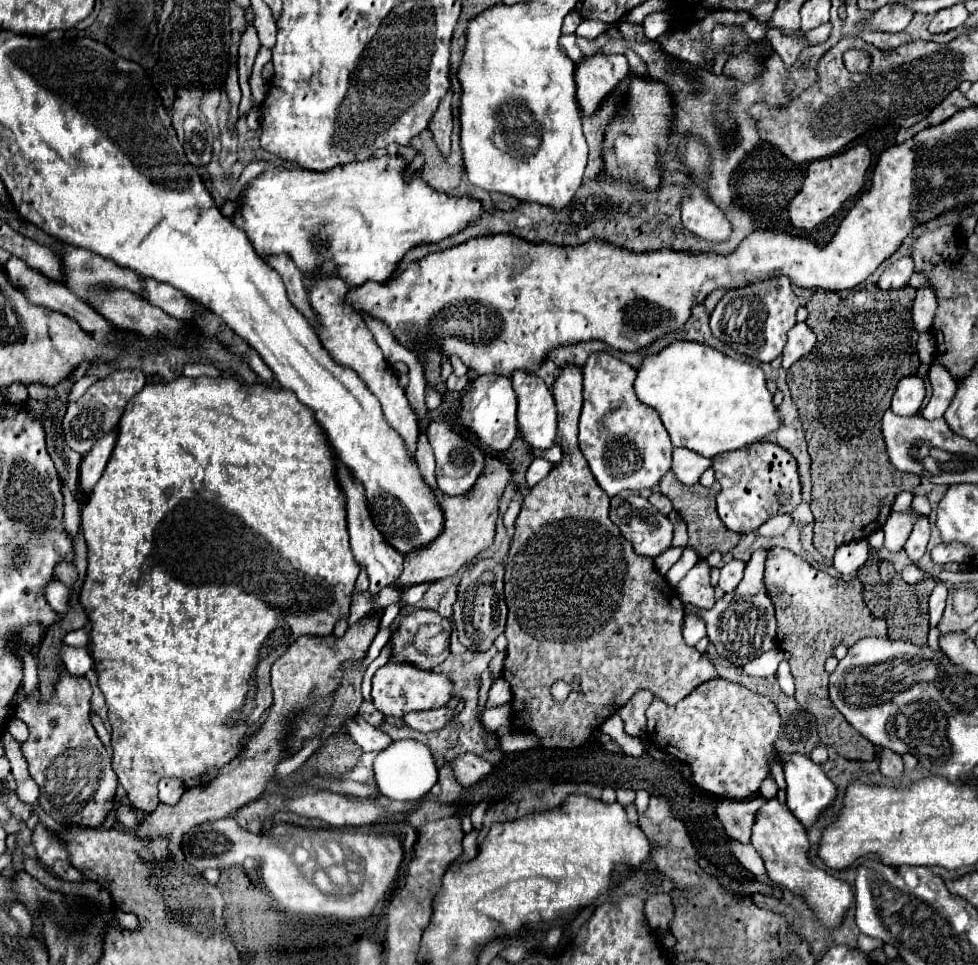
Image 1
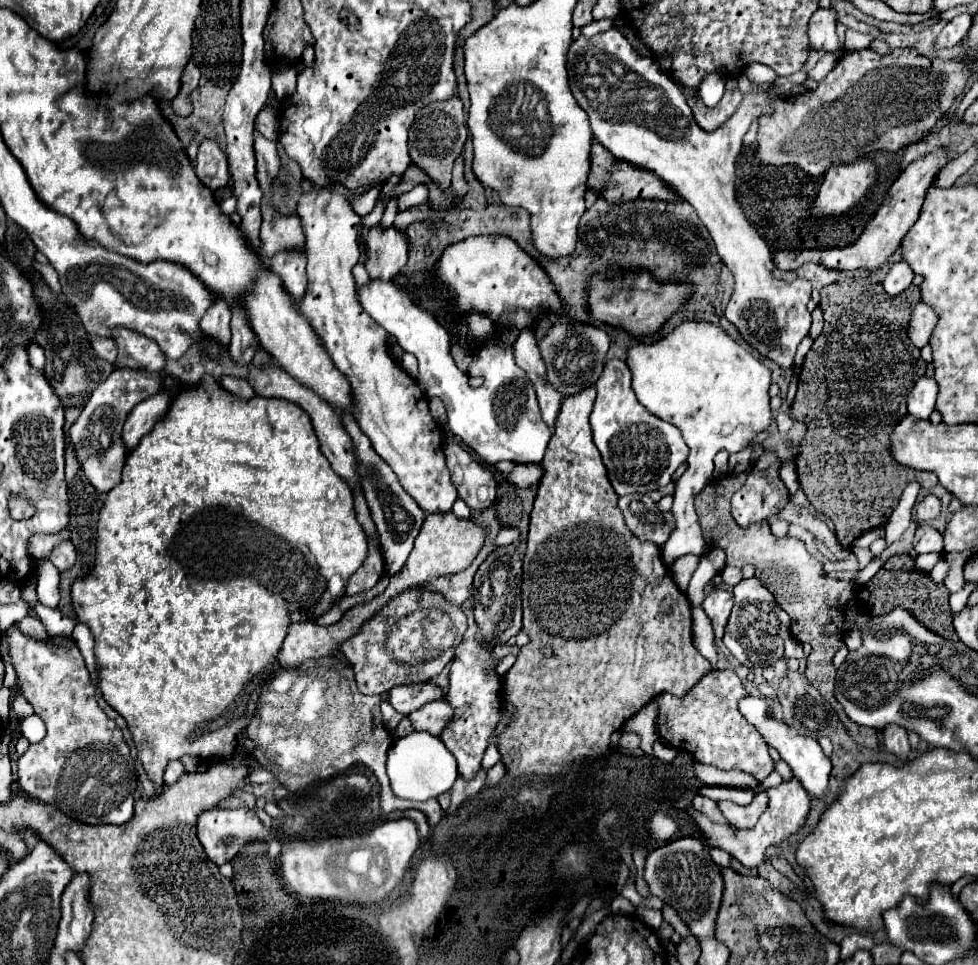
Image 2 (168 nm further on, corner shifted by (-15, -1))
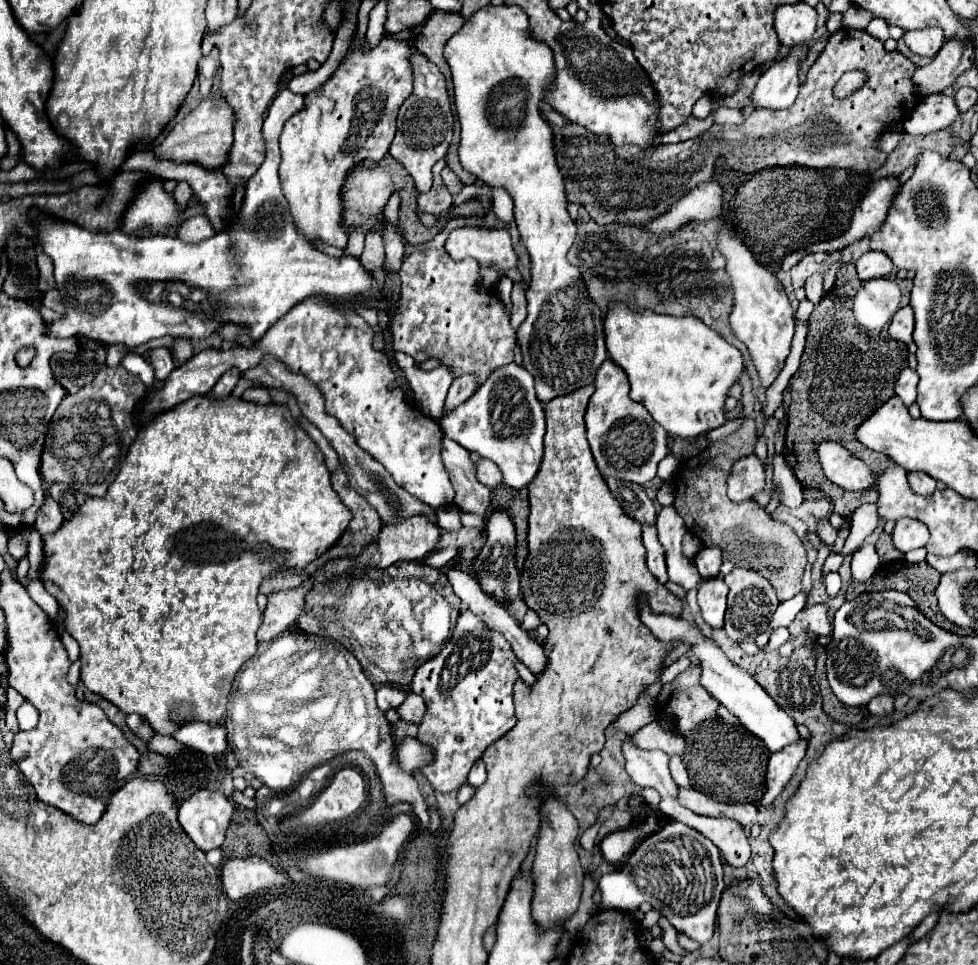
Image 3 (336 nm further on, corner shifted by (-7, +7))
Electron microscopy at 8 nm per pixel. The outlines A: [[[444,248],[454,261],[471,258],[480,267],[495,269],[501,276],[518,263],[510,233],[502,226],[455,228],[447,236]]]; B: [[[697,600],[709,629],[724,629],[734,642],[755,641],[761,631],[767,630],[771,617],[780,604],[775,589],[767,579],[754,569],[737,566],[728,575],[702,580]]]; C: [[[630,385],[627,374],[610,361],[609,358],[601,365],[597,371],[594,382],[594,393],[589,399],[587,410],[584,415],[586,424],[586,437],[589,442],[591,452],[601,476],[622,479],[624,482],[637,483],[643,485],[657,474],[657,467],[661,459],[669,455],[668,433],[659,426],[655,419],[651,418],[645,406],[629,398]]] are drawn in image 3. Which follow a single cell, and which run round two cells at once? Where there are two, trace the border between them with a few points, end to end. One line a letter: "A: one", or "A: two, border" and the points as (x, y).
A: one
B: two, border (722, 576), (722, 580), (727, 586), (723, 616), (724, 628)
C: one

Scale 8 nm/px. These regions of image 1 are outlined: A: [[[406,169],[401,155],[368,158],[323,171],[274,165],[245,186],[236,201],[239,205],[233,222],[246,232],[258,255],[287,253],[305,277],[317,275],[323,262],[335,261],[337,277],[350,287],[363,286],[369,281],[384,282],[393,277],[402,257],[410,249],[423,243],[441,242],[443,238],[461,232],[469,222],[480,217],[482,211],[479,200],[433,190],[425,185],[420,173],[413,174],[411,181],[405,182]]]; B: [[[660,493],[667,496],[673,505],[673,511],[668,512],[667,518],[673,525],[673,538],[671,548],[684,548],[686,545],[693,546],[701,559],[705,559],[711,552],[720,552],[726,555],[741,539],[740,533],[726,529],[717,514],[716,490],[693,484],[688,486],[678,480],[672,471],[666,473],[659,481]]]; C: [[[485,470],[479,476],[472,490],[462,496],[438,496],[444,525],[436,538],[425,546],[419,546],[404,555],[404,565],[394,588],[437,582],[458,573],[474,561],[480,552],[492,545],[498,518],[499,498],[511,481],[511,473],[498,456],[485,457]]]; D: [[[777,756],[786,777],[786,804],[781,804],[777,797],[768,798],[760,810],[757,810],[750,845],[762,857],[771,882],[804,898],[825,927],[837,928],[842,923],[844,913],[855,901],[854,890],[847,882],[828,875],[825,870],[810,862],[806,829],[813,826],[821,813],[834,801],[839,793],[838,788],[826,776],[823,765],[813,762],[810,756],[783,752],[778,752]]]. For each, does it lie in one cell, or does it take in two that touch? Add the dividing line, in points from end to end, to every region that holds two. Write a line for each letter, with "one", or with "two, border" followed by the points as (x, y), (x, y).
A: one
B: two, border (673, 511), (678, 514), (686, 527), (689, 544)
C: one
D: two, border (787, 804), (787, 807), (805, 829)

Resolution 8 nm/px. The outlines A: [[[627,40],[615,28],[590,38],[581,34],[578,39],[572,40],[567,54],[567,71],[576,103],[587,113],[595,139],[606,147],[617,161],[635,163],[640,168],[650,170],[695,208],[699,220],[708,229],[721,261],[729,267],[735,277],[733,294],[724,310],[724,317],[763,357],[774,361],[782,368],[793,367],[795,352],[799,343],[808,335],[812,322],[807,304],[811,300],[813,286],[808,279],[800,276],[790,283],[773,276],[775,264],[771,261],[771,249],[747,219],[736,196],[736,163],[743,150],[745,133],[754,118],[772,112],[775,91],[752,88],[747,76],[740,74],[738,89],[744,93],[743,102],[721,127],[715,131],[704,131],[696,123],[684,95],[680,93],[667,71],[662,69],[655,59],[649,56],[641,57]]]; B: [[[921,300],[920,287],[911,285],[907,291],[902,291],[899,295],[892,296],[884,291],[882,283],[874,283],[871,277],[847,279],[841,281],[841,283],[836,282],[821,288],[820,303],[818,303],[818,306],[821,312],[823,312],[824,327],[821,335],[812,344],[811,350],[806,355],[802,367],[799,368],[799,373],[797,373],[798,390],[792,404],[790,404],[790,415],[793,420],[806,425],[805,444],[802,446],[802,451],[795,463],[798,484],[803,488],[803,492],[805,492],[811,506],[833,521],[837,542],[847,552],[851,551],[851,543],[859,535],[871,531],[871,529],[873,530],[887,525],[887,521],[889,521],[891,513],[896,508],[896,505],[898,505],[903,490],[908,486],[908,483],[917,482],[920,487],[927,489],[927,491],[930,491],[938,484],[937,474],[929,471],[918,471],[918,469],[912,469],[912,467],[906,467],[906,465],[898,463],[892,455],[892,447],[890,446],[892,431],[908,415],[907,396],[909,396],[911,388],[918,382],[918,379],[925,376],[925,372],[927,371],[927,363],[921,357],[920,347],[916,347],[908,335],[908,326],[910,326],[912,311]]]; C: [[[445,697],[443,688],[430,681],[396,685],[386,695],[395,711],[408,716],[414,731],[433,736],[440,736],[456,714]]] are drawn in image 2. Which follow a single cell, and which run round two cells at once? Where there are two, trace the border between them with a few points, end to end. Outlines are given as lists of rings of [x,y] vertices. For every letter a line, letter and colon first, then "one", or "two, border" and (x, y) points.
A: one
B: one
C: two, border (444, 698), (427, 702), (407, 715)

